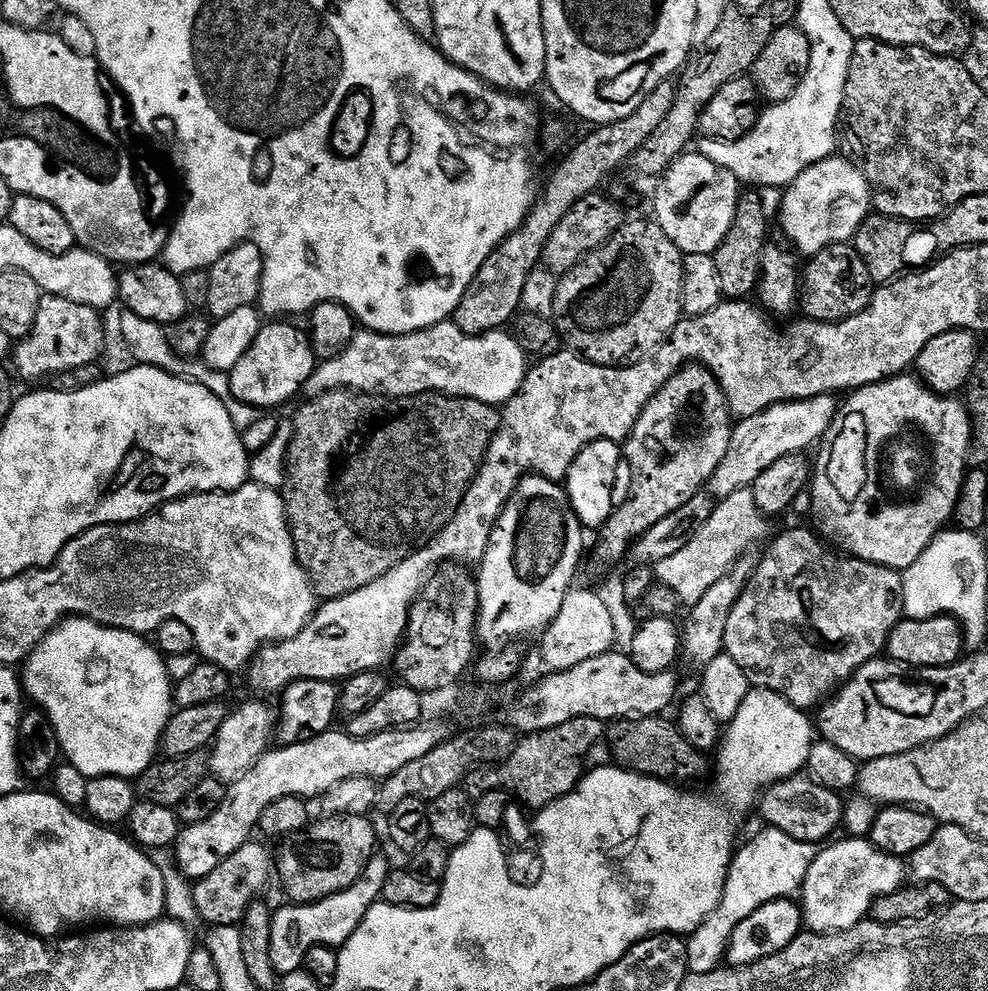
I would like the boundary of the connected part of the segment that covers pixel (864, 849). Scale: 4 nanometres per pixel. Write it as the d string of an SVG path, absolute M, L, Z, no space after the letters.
M865 837L821 847L806 874L800 895L805 927L817 935L852 929L864 922L874 900L901 890L907 880L907 861L876 848Z

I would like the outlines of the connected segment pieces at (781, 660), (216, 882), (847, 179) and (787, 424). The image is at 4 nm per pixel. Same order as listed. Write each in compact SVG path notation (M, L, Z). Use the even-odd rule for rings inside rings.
M792 528L789 532L782 533L773 542L764 557L759 557L748 587L744 589L734 606L734 610L730 614L730 622L726 622L726 638L724 639L724 652L730 658L734 658L734 662L738 662L738 666L742 666L752 688L769 688L771 692L777 692L779 696L786 697L795 708L801 710L809 710L808 708L812 707L815 709L817 706L823 705L837 691L834 682L838 682L838 678L842 678L842 676L846 678L846 674L853 677L858 669L877 659L887 649L886 632L892 632L890 626L897 626L904 616L904 577L897 569L858 559L846 568L846 554L844 554L844 562L838 564L838 570L842 570L842 574L836 574L836 564L834 564L834 574L824 576L824 560L828 558L833 549L829 547L826 550L820 550L825 541L815 531L813 532L808 528Z
M251 840L243 844L228 859L224 859L210 874L201 877L192 890L192 902L197 914L214 928L235 927L244 919L247 909L259 896L265 895L270 882L276 878L276 860L271 856L269 850L258 840Z
M833 154L810 166L783 193L784 232L796 243L795 251L801 257L811 258L831 244L849 243L873 211L874 185L869 173L857 164Z
M811 396L809 400L792 400L783 404L777 402L765 412L757 416L741 419L732 429L732 441L726 458L718 466L718 470L710 481L710 492L716 498L734 494L739 488L751 488L756 481L757 471L774 466L778 458L807 453L808 447L828 428L828 423L838 416L837 397Z

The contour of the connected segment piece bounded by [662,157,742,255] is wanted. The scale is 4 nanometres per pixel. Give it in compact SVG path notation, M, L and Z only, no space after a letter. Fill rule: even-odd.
M704 157L696 160L696 172L692 172L688 188L696 192L696 220L664 220L662 230L666 230L666 238L673 240L685 254L713 255L720 248L726 234L730 234L730 226L734 226L738 202L742 195L741 181L730 170Z

